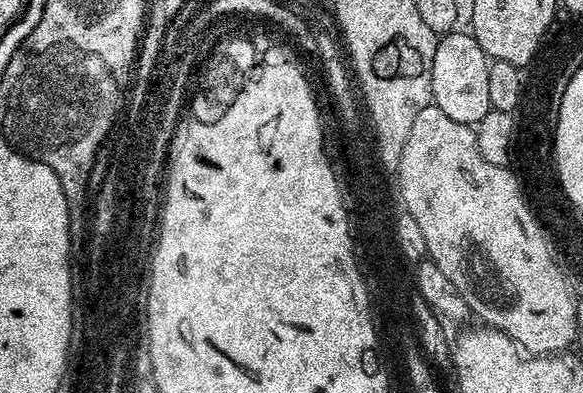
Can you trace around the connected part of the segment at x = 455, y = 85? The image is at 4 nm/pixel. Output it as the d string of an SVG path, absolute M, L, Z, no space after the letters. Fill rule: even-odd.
M466 30L450 31L436 42L431 74L431 97L434 106L439 107L445 117L453 117L453 121L474 125L481 121L481 117L485 117L485 113L492 111L489 101L488 62L481 45L477 45L477 41Z

